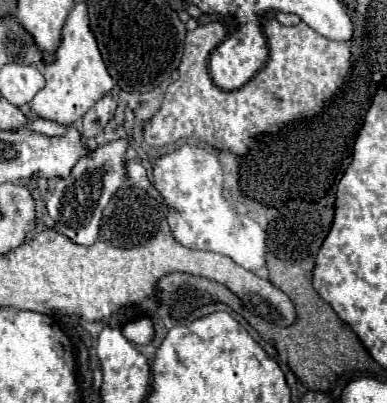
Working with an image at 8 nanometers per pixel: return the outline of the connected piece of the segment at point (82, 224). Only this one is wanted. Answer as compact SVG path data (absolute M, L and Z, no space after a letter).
M127 139L113 141L109 145L91 149L87 157L81 157L81 161L73 167L69 177L63 177L57 181L49 201L47 211L55 219L57 229L69 237L73 243L79 245L93 245L99 233L101 213L111 201L113 193L125 183L125 149Z

